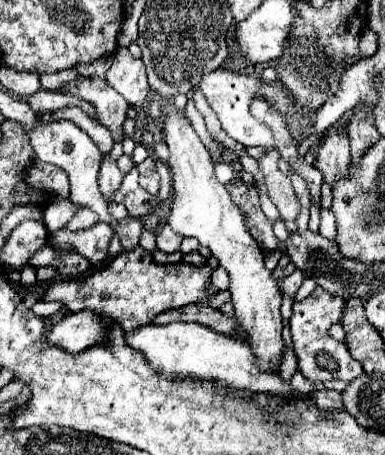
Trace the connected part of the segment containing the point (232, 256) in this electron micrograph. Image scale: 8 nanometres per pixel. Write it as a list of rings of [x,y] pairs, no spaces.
[[[170,107],[166,111],[162,133],[170,149],[168,163],[174,175],[174,195],[176,195],[176,201],[172,201],[170,207],[168,225],[182,237],[196,237],[200,245],[208,247],[212,257],[218,259],[218,263],[228,271],[236,321],[248,333],[248,343],[256,355],[256,367],[260,371],[274,373],[274,369],[282,361],[282,351],[284,351],[282,317],[280,317],[282,293],[278,291],[278,283],[272,277],[272,271],[264,267],[264,253],[246,231],[240,209],[230,199],[226,187],[216,179],[212,157],[208,149],[202,145],[196,131],[192,129],[190,119],[184,113],[180,113],[176,107]]]

